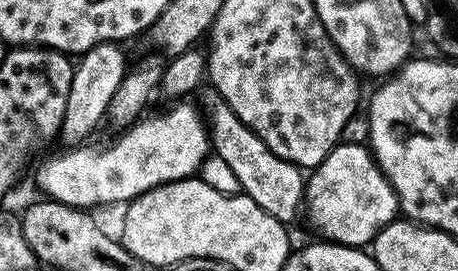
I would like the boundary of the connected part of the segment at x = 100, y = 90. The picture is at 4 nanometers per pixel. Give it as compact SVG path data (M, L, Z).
M104 41L95 47L91 47L86 53L80 54L73 70L70 95L67 96L66 113L62 119L59 132L60 139L69 147L76 147L86 142L97 129L100 121L106 120L111 98L119 83L123 83L127 72L125 65L125 53L120 44L112 41Z

